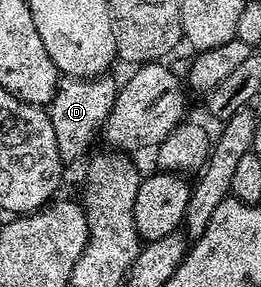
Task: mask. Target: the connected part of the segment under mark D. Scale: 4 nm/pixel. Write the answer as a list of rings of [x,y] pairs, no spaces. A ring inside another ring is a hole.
[[[105,73],[94,79],[65,78],[56,89],[56,96],[50,104],[50,114],[54,125],[54,137],[58,137],[58,153],[65,164],[72,165],[92,147],[95,139],[101,138],[104,122],[114,109],[118,83]]]

